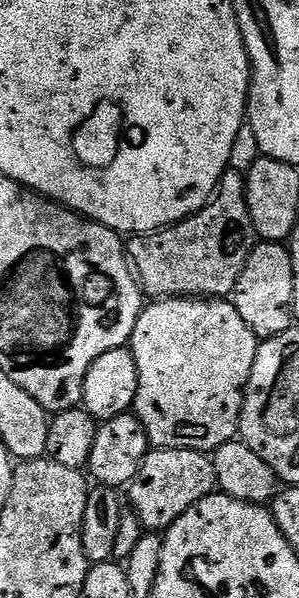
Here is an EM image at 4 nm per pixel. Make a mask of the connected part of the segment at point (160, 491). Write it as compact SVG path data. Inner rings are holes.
M179 447L147 450L136 477L128 484L130 507L138 526L146 533L162 533L215 490L214 464L209 454Z

